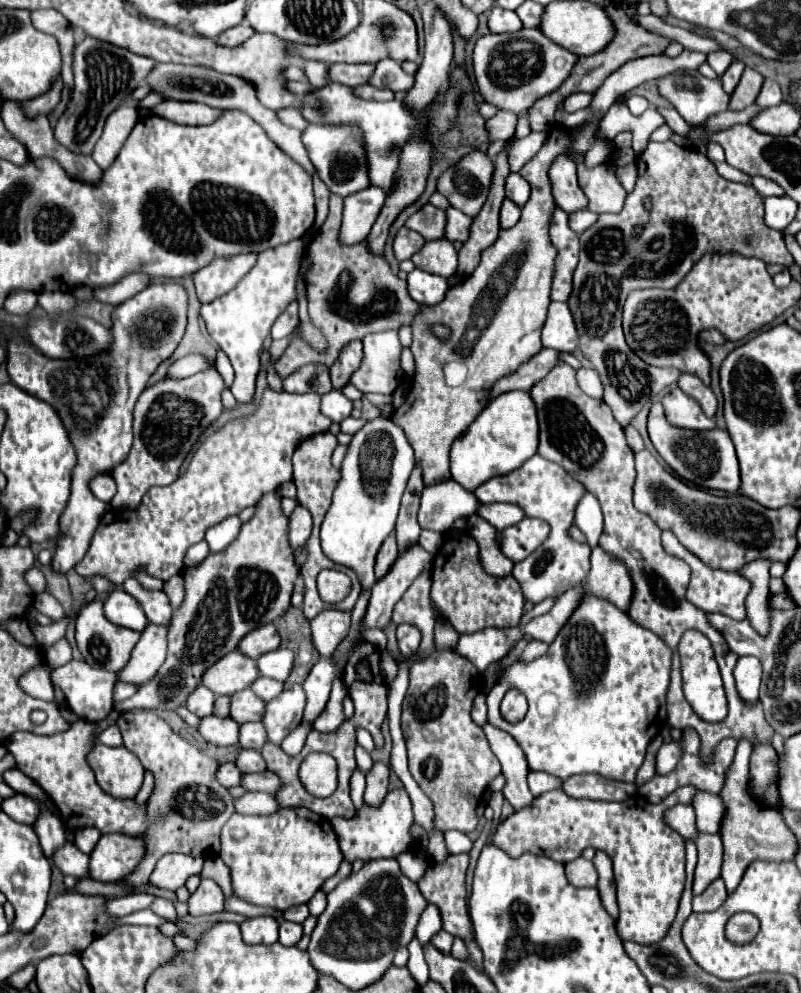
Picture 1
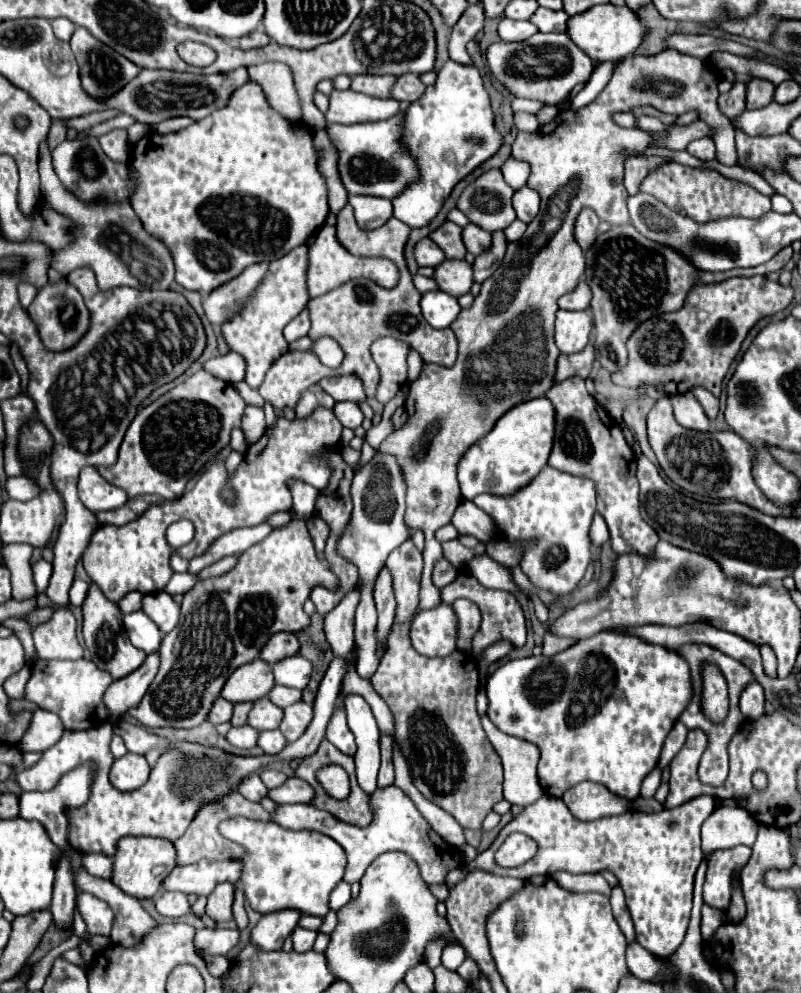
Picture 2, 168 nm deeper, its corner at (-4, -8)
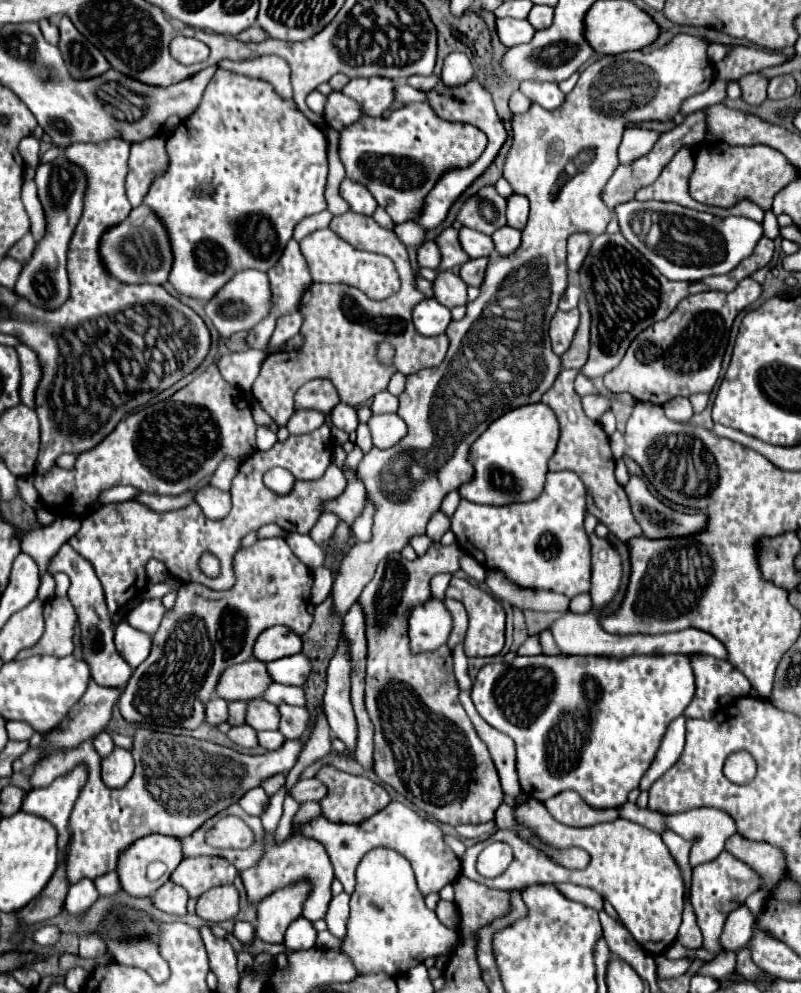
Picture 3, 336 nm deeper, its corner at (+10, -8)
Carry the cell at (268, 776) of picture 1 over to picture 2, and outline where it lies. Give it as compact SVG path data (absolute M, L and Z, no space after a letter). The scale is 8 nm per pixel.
M288 778L280 788L268 790L268 798L276 804L294 804L294 802L310 802L314 796L314 790L298 778Z

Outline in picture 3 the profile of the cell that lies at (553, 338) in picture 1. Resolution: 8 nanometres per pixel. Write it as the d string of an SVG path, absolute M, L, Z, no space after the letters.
M558 310L550 322L550 340L552 340L552 350L562 356L568 348L570 348L570 342L574 338L574 332L578 328L578 310L568 310L568 312L562 312Z

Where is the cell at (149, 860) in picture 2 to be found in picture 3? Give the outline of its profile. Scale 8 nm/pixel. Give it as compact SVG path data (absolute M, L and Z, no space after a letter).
M162 834L140 838L120 856L118 874L122 888L132 896L152 896L166 880L170 880L170 874L176 870L180 860L184 860L184 852L178 838L170 838Z

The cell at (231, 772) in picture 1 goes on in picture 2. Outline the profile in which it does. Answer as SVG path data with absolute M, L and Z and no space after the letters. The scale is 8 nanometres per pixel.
M252 774L252 776L248 776L248 780L240 780L238 792L240 792L244 798L248 798L248 800L258 802L262 796L266 796L268 788L262 784L262 780L260 780L258 774Z

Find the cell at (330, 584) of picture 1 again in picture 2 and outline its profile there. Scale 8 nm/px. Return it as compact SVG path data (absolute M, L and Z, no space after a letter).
M292 518L286 526L274 528L262 542L250 546L240 558L238 564L218 578L208 578L198 582L190 592L184 594L182 614L178 626L162 638L160 644L160 672L152 680L148 692L144 694L138 708L128 710L126 714L134 716L146 728L194 728L206 720L214 700L220 696L220 690L228 676L242 664L254 660L268 638L276 632L298 632L308 626L308 614L304 614L302 604L310 596L312 586L324 586L336 590L336 576L324 562L316 558L306 522Z

